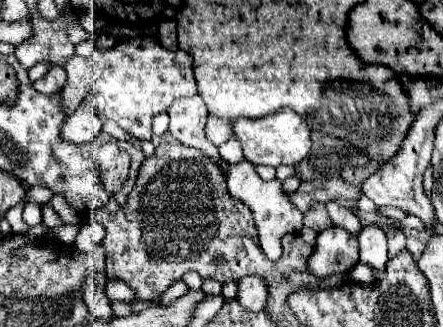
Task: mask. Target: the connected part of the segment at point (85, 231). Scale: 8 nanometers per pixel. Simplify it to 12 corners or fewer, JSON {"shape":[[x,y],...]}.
{"shape":[[95,222],[81,226],[76,248],[92,253],[105,237]]}

